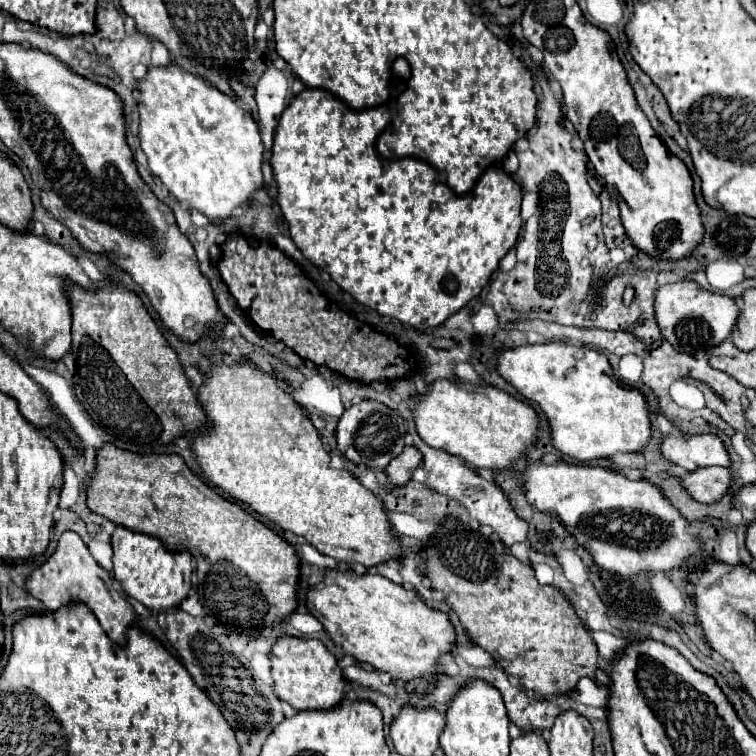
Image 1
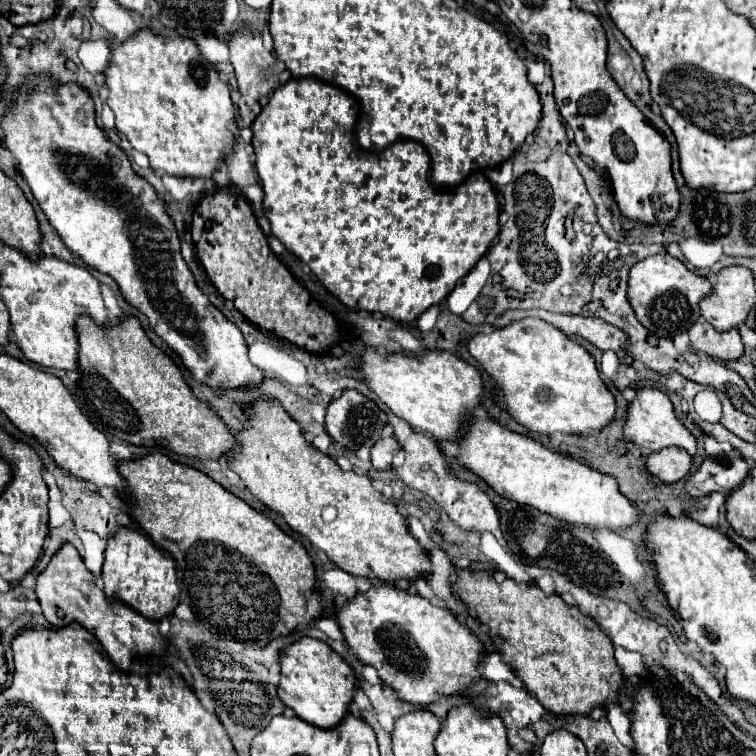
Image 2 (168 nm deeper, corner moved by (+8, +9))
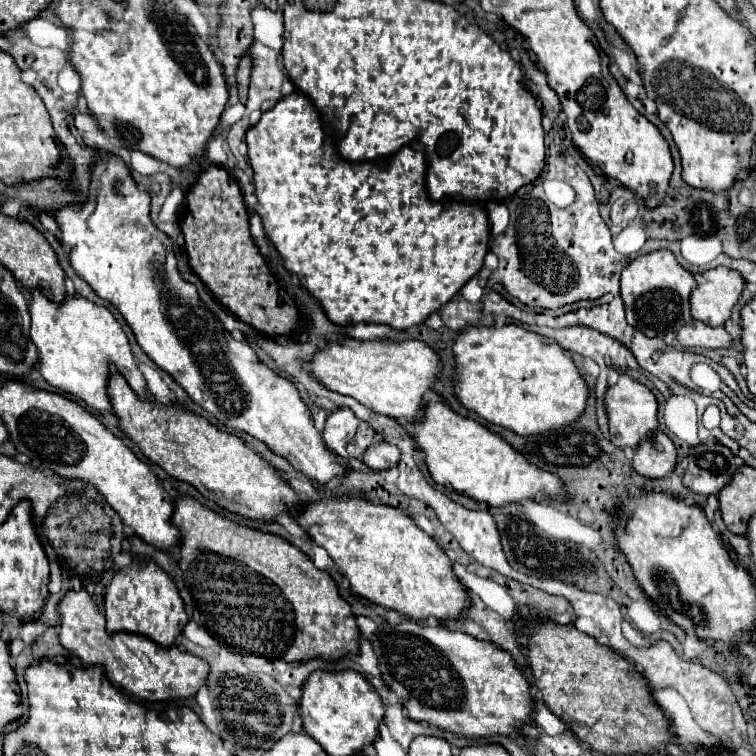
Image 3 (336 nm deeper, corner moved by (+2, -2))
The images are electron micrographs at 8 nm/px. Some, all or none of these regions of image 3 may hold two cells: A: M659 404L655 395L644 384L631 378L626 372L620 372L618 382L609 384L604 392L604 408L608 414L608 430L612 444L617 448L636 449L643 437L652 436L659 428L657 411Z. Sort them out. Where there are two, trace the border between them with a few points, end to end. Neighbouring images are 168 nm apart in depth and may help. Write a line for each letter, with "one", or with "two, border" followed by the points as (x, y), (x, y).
A: one

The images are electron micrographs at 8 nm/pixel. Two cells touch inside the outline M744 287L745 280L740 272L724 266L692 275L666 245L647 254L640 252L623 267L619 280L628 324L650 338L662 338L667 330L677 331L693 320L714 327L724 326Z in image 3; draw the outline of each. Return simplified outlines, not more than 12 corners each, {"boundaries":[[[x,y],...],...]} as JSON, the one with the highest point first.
{"boundaries":[[[668,246],[620,273],[628,324],[650,338],[693,321],[696,276]],[[740,272],[699,273],[690,294],[693,320],[724,326],[743,294]]]}

